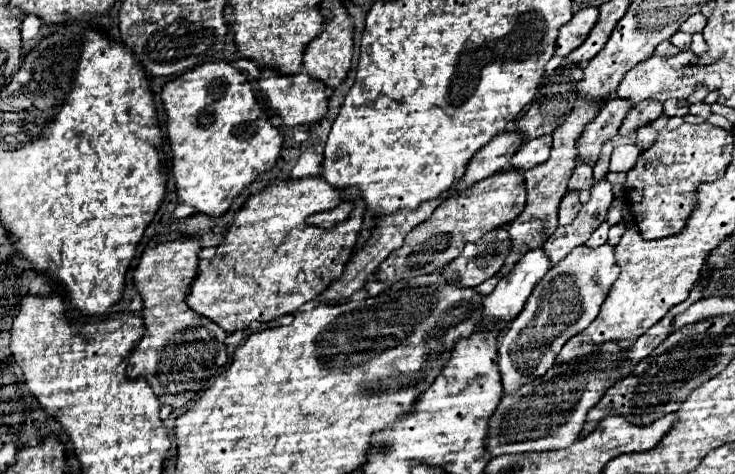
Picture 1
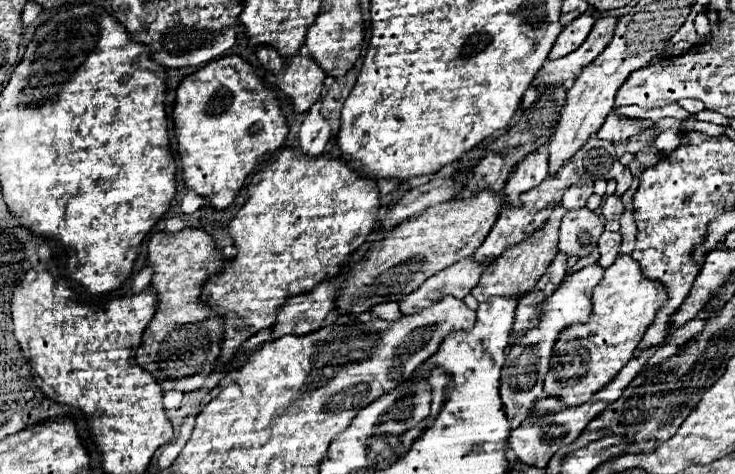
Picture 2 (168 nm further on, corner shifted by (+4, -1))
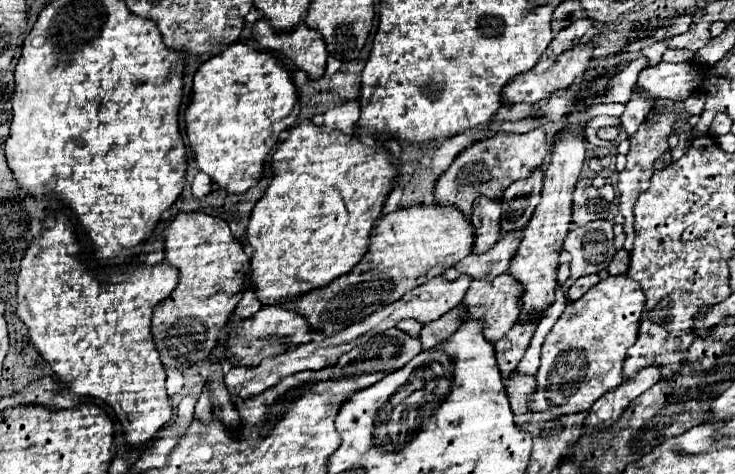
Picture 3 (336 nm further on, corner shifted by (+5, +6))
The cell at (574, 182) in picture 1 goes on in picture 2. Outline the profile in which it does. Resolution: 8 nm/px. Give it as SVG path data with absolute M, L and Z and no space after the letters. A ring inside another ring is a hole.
M573 185L569 187L569 191L565 191L561 205L565 209L581 209L581 207L587 207L587 199L591 195L593 195L591 185Z

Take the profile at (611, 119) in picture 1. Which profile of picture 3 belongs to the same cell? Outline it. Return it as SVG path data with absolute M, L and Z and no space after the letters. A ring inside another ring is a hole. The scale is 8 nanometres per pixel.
M510 230L506 234L502 234L502 238L488 250L482 252L480 256L470 254L464 260L460 260L460 264L448 268L448 272L444 272L446 280L454 280L462 274L468 274L476 280L492 280L494 276L508 272L512 254L516 252L520 240L522 240L522 232L524 230Z

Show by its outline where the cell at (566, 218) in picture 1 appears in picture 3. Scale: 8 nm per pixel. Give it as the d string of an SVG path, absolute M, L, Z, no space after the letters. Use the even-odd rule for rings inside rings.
M594 220L592 224L584 226L572 222L572 228L564 240L564 250L572 256L570 282L584 274L608 268L612 256L616 254L612 238L612 222L608 220Z

